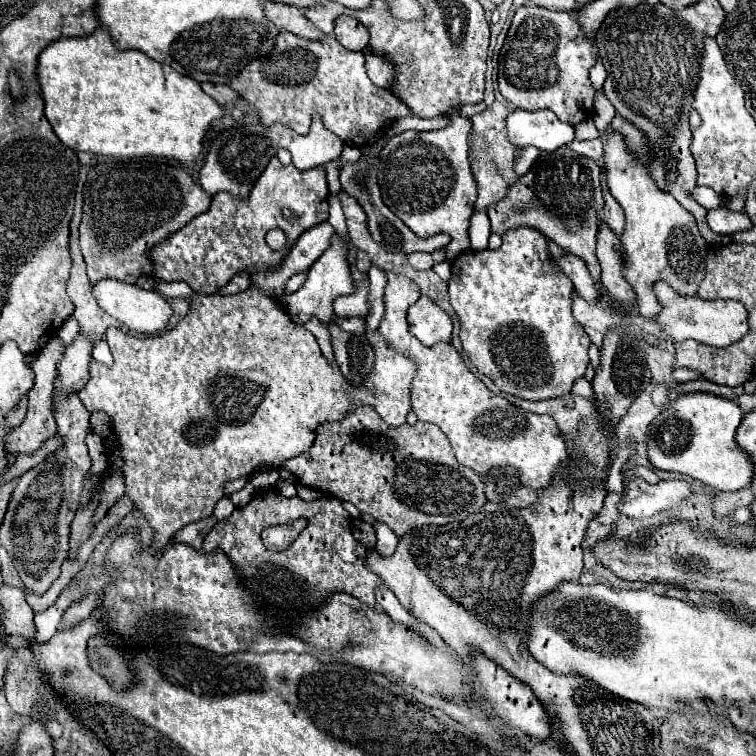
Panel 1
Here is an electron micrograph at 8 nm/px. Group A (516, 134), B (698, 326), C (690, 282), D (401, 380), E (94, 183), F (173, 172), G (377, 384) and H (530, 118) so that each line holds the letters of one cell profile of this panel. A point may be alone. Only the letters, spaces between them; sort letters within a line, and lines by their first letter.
A H
B
C
D G
E F

